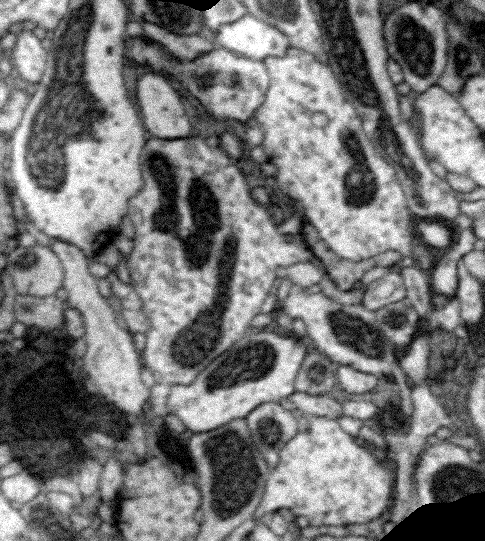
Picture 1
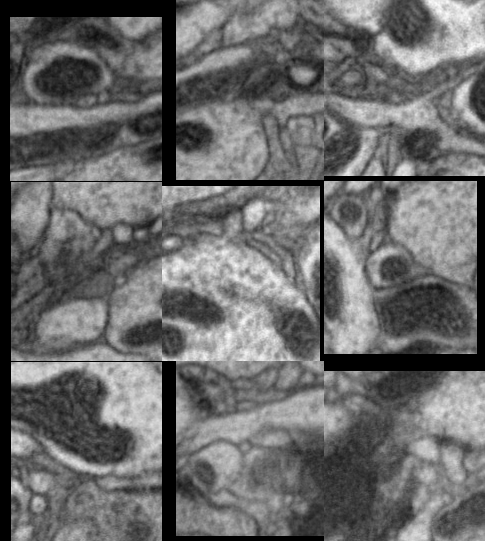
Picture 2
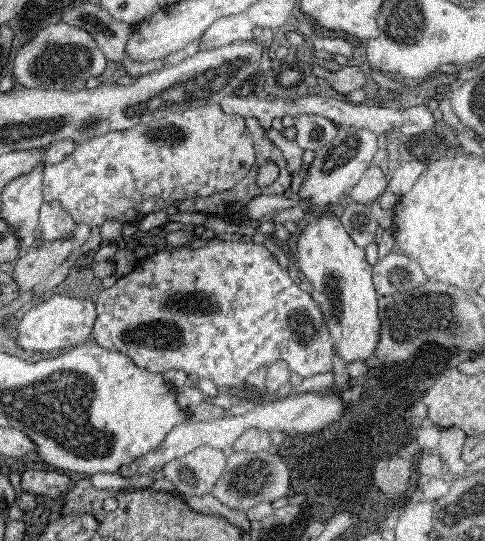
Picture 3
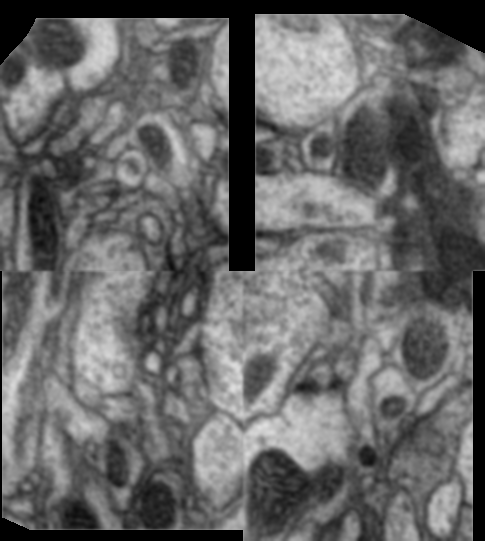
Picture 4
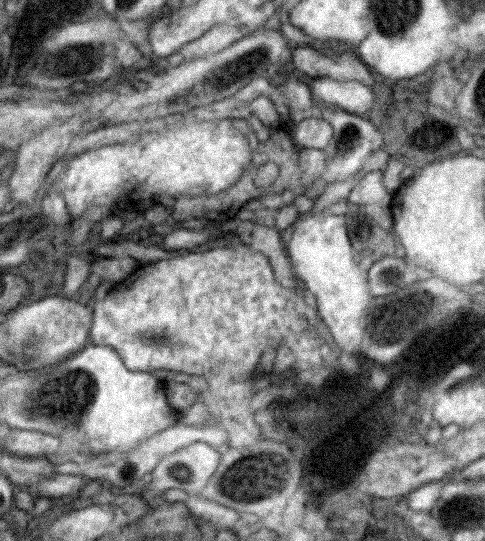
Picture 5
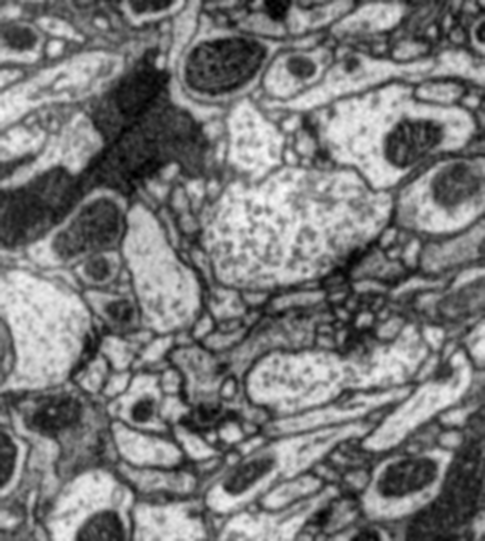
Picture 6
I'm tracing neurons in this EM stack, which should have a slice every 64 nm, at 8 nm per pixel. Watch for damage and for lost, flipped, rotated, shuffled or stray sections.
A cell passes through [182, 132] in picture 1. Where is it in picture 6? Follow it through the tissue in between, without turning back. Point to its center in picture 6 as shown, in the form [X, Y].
[455, 190]

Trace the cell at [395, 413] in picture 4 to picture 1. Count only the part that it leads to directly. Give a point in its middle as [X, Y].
[36, 272]

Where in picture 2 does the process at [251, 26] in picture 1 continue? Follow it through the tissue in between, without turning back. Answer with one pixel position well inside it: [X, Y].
[28, 213]

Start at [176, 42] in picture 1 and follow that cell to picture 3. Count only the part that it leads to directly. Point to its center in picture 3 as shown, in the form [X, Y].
[31, 271]

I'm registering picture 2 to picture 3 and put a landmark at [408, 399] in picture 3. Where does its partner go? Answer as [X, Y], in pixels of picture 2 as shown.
[408, 409]

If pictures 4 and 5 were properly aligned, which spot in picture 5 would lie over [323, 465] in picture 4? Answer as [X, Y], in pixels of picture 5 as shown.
[102, 434]

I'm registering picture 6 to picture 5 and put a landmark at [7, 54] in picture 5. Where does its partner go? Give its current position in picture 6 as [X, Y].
[484, 479]

